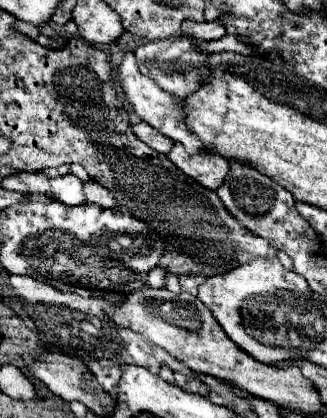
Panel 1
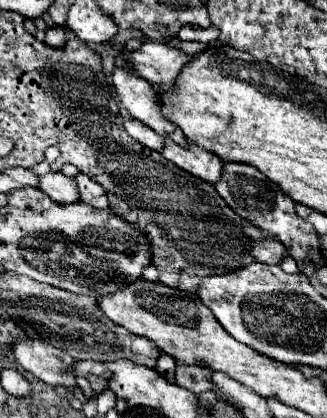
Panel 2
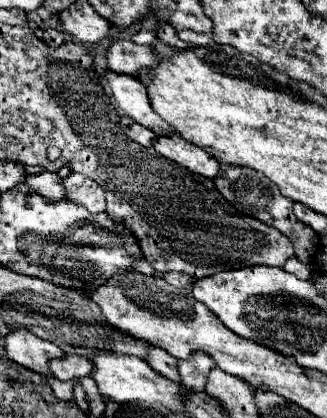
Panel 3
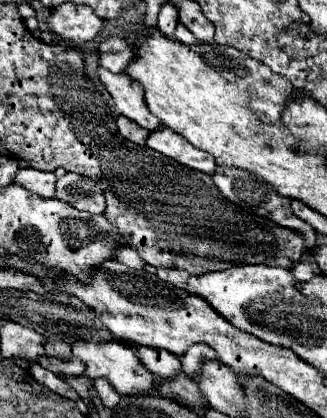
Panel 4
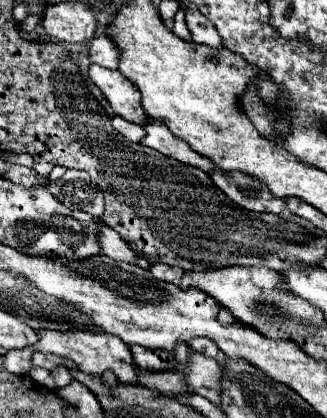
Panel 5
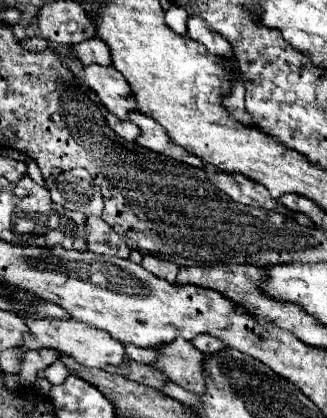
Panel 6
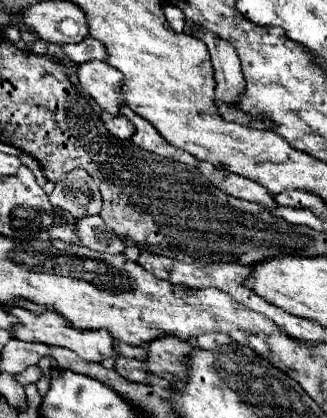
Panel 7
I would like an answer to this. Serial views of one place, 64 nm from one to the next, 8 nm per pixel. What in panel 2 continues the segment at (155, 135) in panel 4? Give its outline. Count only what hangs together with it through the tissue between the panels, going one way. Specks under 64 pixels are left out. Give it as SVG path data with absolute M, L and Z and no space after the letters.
M166 140L160 154L174 162L176 166L180 166L182 170L200 176L202 180L216 184L216 180L220 180L220 172L222 172L222 162L216 154L196 146L196 144L188 144L188 146L180 146L172 140Z

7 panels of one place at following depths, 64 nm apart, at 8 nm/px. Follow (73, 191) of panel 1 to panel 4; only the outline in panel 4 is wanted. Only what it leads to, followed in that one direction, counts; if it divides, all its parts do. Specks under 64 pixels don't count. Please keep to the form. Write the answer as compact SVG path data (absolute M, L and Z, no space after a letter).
M20 168L16 172L14 182L38 196L54 196L56 176L52 172L38 172L34 168Z

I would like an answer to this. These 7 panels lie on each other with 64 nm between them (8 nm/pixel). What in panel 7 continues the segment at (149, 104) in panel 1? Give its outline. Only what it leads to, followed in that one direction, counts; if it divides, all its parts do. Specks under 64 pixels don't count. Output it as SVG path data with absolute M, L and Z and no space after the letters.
M90 60L76 66L78 84L80 88L92 96L98 106L114 116L120 114L120 84L123 81L123 74L100 60Z

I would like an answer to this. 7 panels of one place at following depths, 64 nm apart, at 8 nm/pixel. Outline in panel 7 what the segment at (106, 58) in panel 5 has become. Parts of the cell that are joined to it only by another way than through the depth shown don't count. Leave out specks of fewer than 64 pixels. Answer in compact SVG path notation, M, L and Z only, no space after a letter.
M90 36L78 44L64 44L62 48L64 48L64 54L76 64L82 64L88 60L106 60L106 48Z

